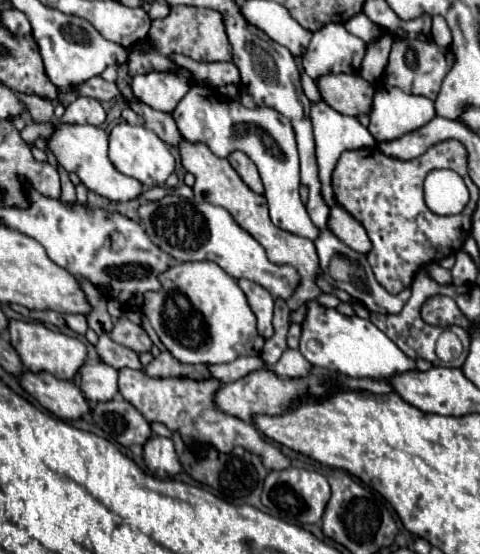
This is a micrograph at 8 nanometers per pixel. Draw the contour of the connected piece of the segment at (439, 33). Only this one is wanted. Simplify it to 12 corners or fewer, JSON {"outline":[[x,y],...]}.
{"outline":[[441,16],[433,18],[431,34],[439,46],[451,44],[451,30]]}

